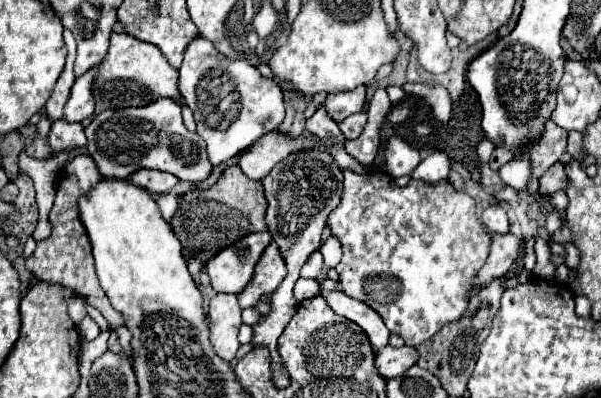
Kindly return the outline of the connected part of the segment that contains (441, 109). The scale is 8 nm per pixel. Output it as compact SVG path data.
M406 83L402 89L408 93L408 95L420 95L428 101L428 105L432 107L432 113L438 121L442 123L448 123L450 121L450 109L452 109L452 103L450 103L450 95L444 87L434 87L434 85L418 85L418 83Z

